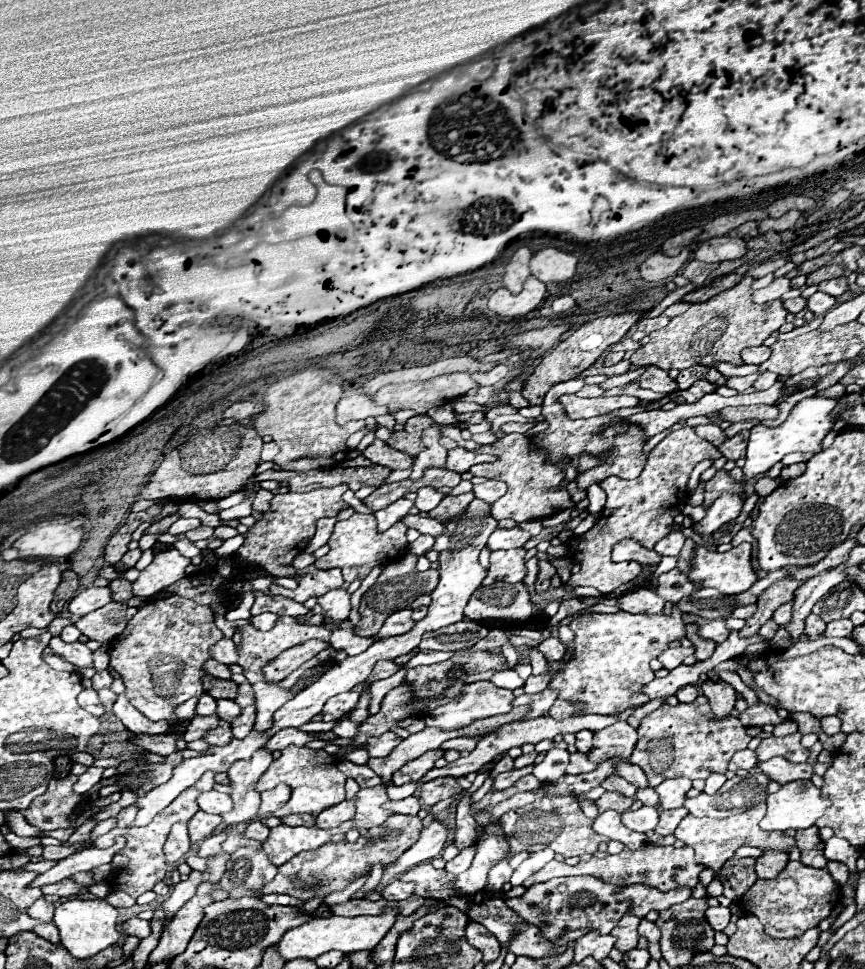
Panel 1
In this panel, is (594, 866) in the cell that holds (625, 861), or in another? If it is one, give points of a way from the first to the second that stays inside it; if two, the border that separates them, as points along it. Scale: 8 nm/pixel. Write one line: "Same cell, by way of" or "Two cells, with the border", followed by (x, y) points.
Same cell, by way of (609, 869)

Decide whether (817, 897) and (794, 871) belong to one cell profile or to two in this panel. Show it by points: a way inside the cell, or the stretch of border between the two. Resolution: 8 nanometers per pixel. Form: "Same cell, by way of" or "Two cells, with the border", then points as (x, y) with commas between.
Same cell, by way of (812, 880)

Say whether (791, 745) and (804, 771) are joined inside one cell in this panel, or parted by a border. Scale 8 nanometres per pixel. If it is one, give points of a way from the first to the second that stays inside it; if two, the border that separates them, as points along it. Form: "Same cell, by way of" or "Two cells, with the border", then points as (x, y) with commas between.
Two cells, with the border (758, 762), (770, 761), (773, 760), (773, 757), (784, 757), (787, 761), (796, 764), (809, 762)

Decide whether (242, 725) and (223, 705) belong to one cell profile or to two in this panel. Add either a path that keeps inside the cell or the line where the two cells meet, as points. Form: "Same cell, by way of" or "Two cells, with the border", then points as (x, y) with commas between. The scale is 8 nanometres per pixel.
Two cells, with the border (231, 724), (233, 722), (233, 719), (235, 719), (235, 717), (238, 717), (238, 714), (241, 714), (242, 708)

